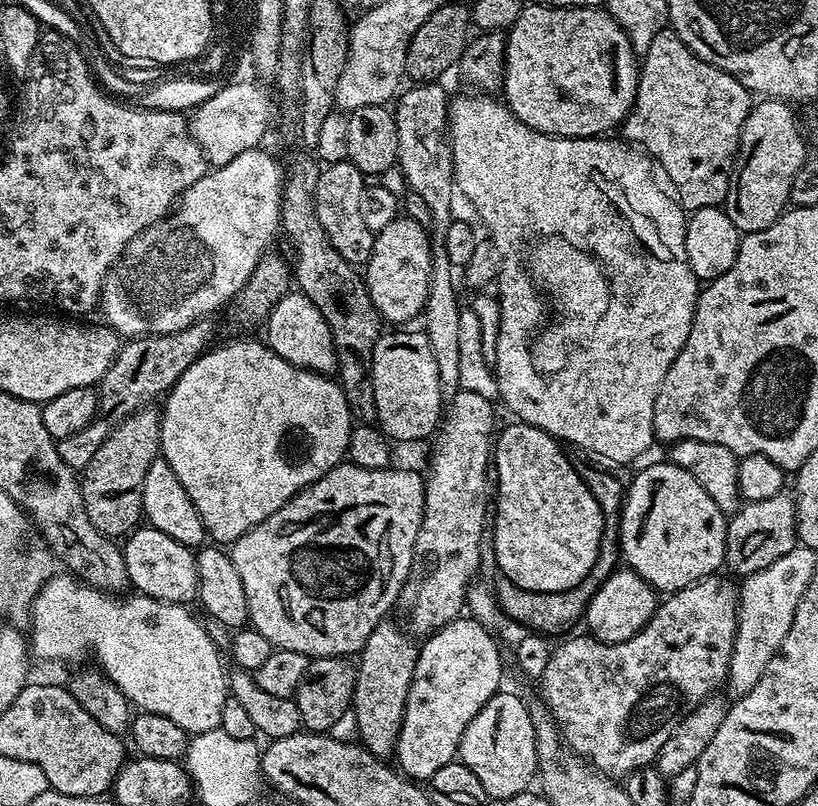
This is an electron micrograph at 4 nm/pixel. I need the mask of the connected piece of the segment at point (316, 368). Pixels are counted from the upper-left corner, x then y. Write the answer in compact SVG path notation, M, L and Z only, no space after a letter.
M290 290L282 297L268 315L266 329L268 337L266 343L286 362L290 362L299 368L308 368L311 372L332 374L336 370L336 351L334 350L334 338L330 334L330 326L326 326L326 318L299 290Z

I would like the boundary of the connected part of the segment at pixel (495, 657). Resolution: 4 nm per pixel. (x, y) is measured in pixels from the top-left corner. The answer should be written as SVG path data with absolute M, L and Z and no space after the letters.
M457 618L451 620L444 628L437 628L435 632L427 637L425 644L421 643L418 648L416 658L416 669L414 670L414 678L412 685L408 691L408 701L406 702L406 710L404 711L404 724L400 728L400 742L398 745L398 757L404 763L402 767L403 775L411 778L416 782L427 782L432 777L434 770L439 770L441 766L453 763L454 757L457 755L460 747L460 739L466 730L466 726L470 726L470 722L474 718L474 714L478 714L478 710L482 710L482 706L486 706L486 702L490 697L501 691L500 684L500 648L496 645L497 637L493 633L487 632L481 624L471 618Z

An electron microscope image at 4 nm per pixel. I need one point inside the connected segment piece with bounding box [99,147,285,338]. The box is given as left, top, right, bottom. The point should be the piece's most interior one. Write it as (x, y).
(178, 271)

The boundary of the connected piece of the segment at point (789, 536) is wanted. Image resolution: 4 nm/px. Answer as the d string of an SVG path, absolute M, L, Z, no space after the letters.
M791 491L774 494L774 498L762 498L741 503L728 520L728 533L724 543L724 564L740 578L755 572L768 572L771 564L779 562L798 548L796 534L796 498Z

